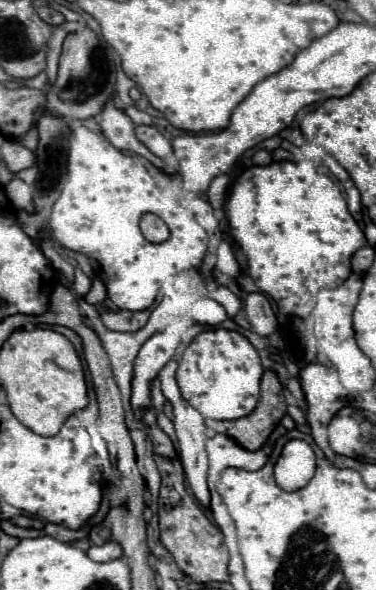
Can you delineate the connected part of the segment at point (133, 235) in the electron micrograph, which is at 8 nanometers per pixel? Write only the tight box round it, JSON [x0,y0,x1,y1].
[50,125,208,311]

